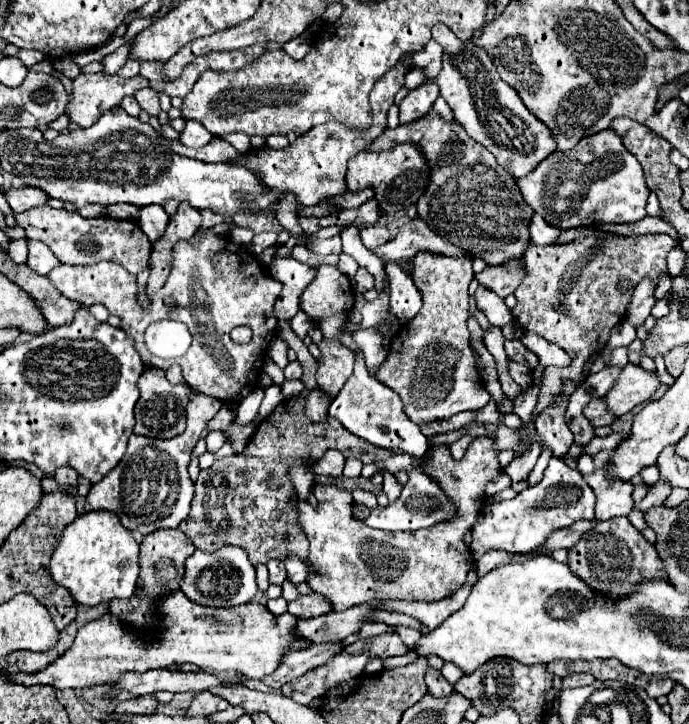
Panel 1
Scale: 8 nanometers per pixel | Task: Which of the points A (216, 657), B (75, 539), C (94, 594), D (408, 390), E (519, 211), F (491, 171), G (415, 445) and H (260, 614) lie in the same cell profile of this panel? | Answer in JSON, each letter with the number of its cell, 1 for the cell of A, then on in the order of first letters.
{"A":1,"B":2,"C":2,"D":3,"E":4,"F":4,"G":5,"H":1}

